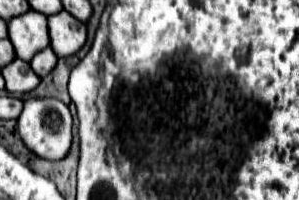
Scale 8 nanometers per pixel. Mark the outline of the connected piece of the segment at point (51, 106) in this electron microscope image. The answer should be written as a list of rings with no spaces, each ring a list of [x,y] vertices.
[[[29,98],[25,100],[23,112],[19,116],[19,134],[23,144],[39,158],[45,160],[63,160],[63,156],[67,156],[69,148],[71,148],[71,128],[73,128],[73,118],[69,108],[55,98]]]

